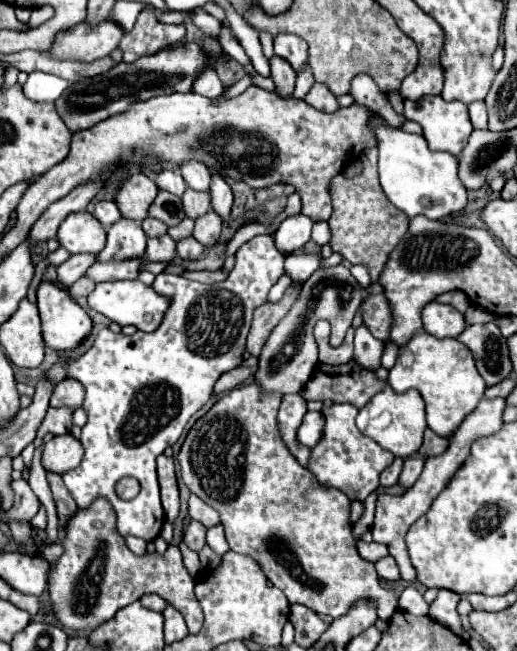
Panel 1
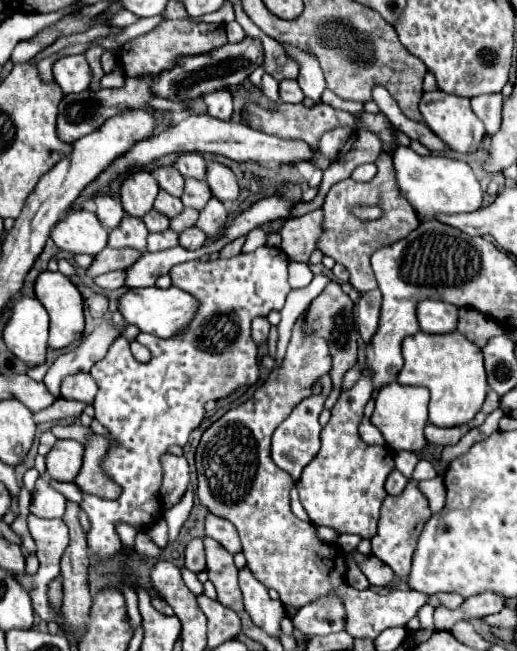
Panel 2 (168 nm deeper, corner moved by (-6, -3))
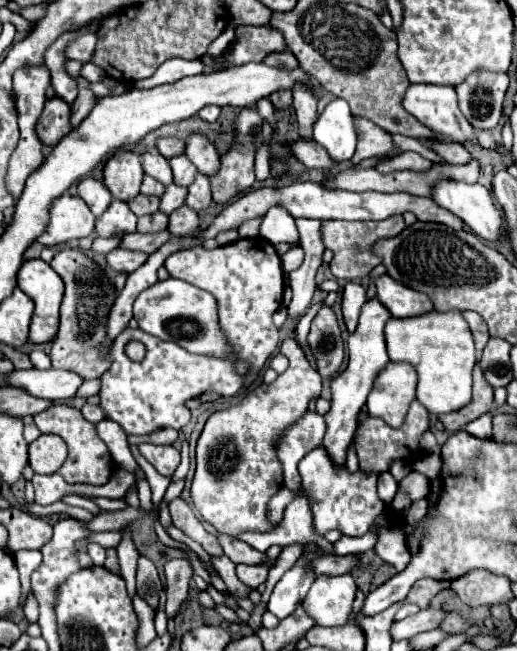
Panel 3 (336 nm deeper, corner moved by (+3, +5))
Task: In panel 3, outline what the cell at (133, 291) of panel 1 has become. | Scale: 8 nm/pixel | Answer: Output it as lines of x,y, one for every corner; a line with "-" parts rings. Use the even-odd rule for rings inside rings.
168,278
164,282
156,282
154,286
142,290
142,294
138,294
134,302
134,316
144,332
174,342
186,348
188,352
214,354
214,356
230,354
222,330
218,330
218,312
214,296
188,282

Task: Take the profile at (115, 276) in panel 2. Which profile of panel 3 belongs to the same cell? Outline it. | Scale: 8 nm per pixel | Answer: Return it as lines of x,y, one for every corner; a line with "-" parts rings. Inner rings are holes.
112,250
106,254
106,262
108,266
114,270
114,272
120,272
120,274
130,274
134,272
136,268
140,268
144,262
146,262
148,254
142,254
142,252
130,252
130,250

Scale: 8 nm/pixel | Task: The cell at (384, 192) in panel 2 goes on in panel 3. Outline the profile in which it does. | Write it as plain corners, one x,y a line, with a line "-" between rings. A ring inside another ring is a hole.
390,216
380,222
342,222
342,220
322,220
322,242
334,252
330,270
338,280
356,280
366,278
374,266
380,264
380,258
370,252
370,246
378,238
390,238
404,230
402,216

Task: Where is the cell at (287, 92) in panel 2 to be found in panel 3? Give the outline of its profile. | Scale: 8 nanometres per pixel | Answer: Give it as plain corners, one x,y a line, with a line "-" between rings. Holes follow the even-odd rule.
282,90
282,92
274,92
270,94
270,100
276,108
288,108
292,104
292,92
290,90

